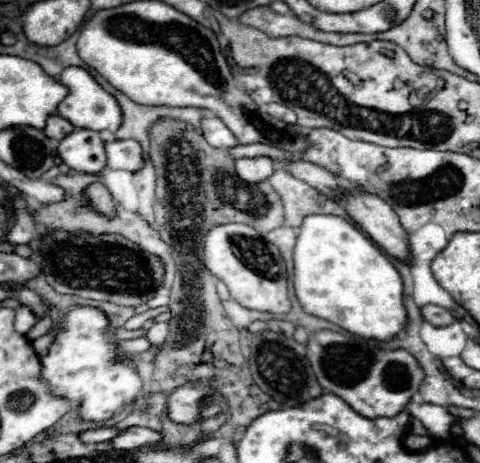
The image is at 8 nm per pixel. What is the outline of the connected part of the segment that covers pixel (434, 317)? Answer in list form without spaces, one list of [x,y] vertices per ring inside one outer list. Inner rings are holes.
[[[424,305],[424,307],[422,307],[422,315],[424,315],[424,319],[426,319],[428,323],[438,325],[438,327],[442,327],[442,325],[452,325],[452,323],[456,321],[454,315],[452,315],[448,309],[438,307],[438,305]]]

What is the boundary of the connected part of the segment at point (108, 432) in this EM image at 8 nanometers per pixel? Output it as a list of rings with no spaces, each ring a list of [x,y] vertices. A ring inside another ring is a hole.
[[[102,427],[102,429],[96,429],[96,431],[84,431],[80,435],[80,441],[88,443],[88,441],[94,441],[94,443],[100,443],[100,441],[110,441],[114,437],[120,435],[120,429],[116,427]]]

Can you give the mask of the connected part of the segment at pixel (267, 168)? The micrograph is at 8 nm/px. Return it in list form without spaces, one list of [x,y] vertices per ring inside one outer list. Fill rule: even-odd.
[[[252,157],[252,159],[238,159],[236,173],[246,183],[260,183],[274,173],[274,161],[270,157]]]

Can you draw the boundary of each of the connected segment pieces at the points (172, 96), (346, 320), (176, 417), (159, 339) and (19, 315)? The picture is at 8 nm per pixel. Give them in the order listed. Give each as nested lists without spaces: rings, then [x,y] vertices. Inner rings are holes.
[[[134,1],[96,11],[82,25],[78,55],[112,87],[140,105],[200,107],[218,115],[242,143],[266,143],[288,153],[306,149],[306,135],[298,125],[286,125],[268,115],[268,131],[256,103],[234,83],[216,35],[194,19],[162,1]],[[284,133],[284,143],[282,141]]]
[[[334,215],[306,217],[294,247],[294,289],[306,313],[314,313],[316,317],[322,317],[362,339],[390,341],[408,325],[402,297],[402,277],[398,269],[378,249],[378,245],[368,235],[364,235],[364,231],[360,231],[354,223],[342,217]]]
[[[186,383],[172,391],[168,401],[168,415],[176,423],[196,423],[200,421],[200,405],[206,395],[214,393],[204,383]]]
[[[156,323],[154,327],[150,327],[150,329],[148,329],[148,339],[152,341],[152,345],[160,347],[162,346],[162,343],[165,342],[165,336],[167,336],[168,330],[169,328],[167,323]]]
[[[20,305],[18,309],[16,309],[16,321],[14,321],[14,329],[16,329],[16,333],[20,333],[20,335],[26,335],[36,323],[40,321],[40,317],[30,309],[30,307],[26,307],[26,305]]]

